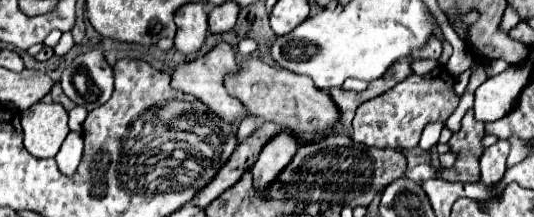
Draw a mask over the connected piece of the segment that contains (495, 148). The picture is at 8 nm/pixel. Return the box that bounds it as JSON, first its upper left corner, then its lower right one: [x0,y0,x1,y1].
[480,141,508,185]

